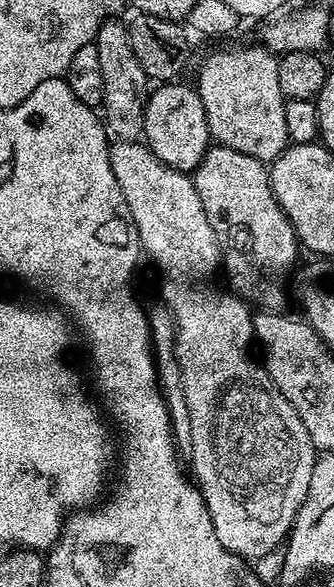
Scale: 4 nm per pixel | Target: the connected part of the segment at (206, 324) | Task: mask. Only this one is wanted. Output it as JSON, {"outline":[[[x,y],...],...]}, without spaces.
{"outline":[[[118,141],[111,146],[110,160],[112,171],[116,173],[116,181],[124,193],[124,201],[128,201],[128,209],[132,213],[132,221],[138,230],[138,241],[143,252],[150,254],[152,262],[158,266],[158,275],[162,278],[161,302],[170,310],[170,316],[178,326],[176,329],[176,357],[180,361],[180,373],[184,373],[184,397],[188,401],[188,417],[192,417],[192,449],[189,458],[194,458],[193,478],[200,488],[208,513],[212,517],[212,525],[216,529],[216,538],[220,545],[232,553],[236,553],[241,559],[255,561],[270,555],[274,550],[277,552],[283,546],[284,540],[290,534],[290,528],[294,525],[294,518],[304,505],[304,497],[308,497],[308,485],[312,485],[312,469],[316,462],[316,448],[314,442],[308,437],[308,429],[304,429],[304,421],[292,409],[292,405],[276,389],[276,385],[270,380],[265,366],[250,352],[250,343],[255,342],[254,321],[249,306],[239,296],[229,290],[218,288],[218,275],[220,279],[220,268],[222,267],[222,254],[216,241],[216,233],[212,233],[212,225],[208,225],[208,213],[204,213],[204,205],[200,205],[200,193],[196,193],[196,185],[193,178],[187,172],[177,171],[164,161],[160,161],[142,141]]]}

